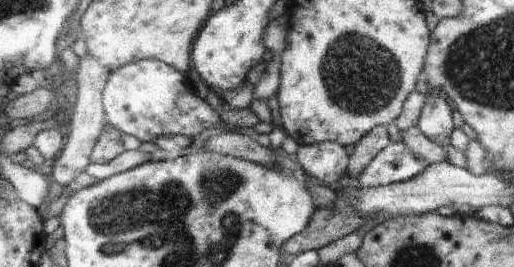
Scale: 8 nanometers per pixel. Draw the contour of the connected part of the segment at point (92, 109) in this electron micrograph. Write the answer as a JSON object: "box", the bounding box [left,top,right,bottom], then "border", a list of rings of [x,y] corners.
{"box":[49,51,110,187],"border":[[[89,51],[86,52],[84,56],[78,57],[79,61],[75,75],[77,97],[71,102],[71,107],[69,108],[71,118],[68,120],[69,135],[67,135],[67,144],[57,156],[49,174],[51,181],[57,181],[63,187],[69,185],[77,175],[87,169],[87,165],[91,163],[90,154],[93,152],[95,141],[99,139],[99,135],[105,133],[105,129],[109,126],[106,122],[104,107],[102,106],[102,93],[110,72],[95,57],[91,57]]]}

